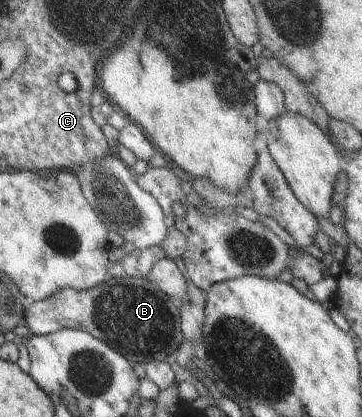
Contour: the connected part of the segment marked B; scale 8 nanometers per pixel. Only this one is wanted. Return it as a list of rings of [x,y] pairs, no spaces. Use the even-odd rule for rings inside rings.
[[[126,275],[109,278],[91,289],[76,290],[66,287],[48,298],[35,301],[26,309],[25,324],[29,325],[32,335],[47,335],[59,329],[78,329],[115,350],[122,358],[131,363],[147,363],[150,361],[166,361],[171,353],[178,350],[184,339],[180,326],[180,299],[164,294],[155,281],[149,281],[140,275]]]

